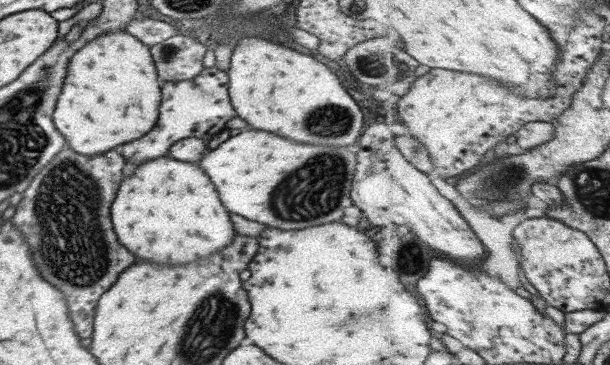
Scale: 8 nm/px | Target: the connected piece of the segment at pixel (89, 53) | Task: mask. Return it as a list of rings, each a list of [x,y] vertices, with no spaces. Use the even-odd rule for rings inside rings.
[[[125,30],[101,34],[85,42],[85,46],[74,52],[73,58],[69,58],[67,64],[65,82],[51,118],[54,128],[73,152],[81,156],[101,156],[119,144],[141,138],[155,126],[159,108],[160,81],[146,44]]]

